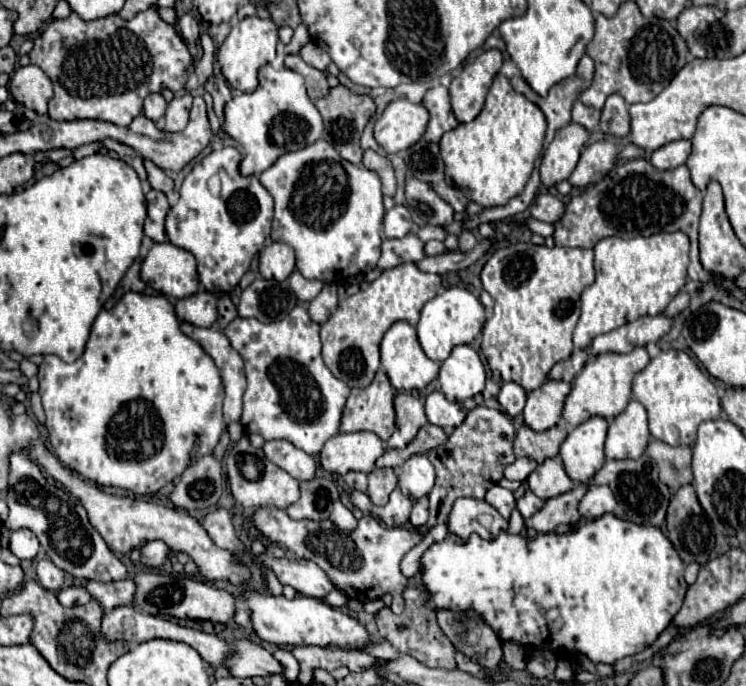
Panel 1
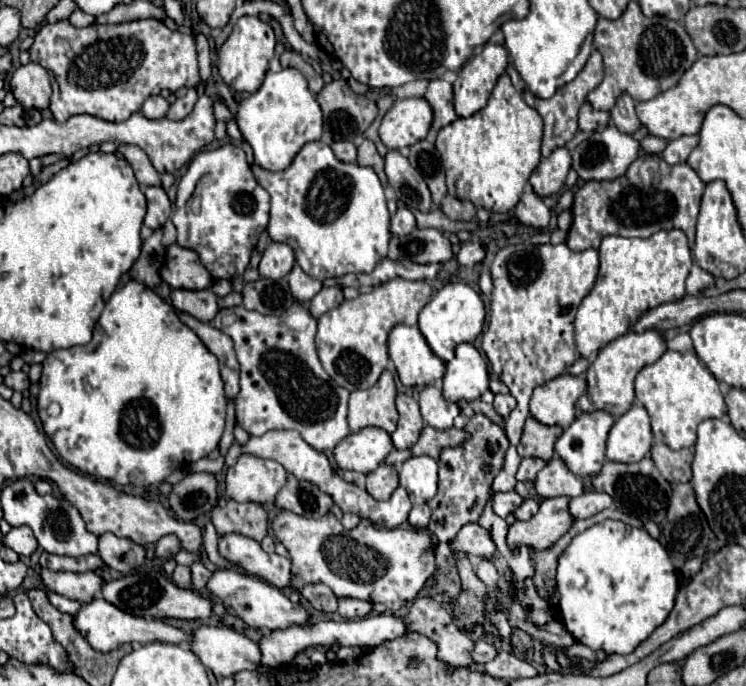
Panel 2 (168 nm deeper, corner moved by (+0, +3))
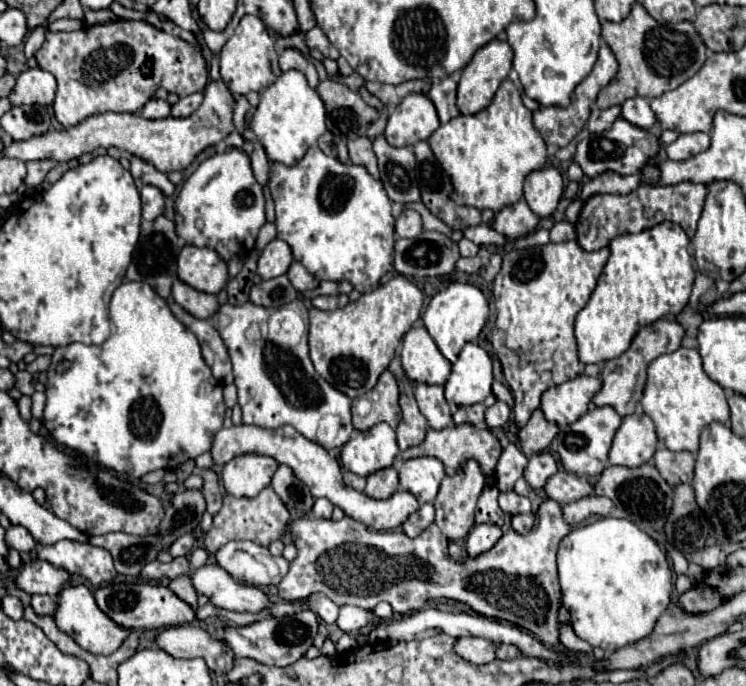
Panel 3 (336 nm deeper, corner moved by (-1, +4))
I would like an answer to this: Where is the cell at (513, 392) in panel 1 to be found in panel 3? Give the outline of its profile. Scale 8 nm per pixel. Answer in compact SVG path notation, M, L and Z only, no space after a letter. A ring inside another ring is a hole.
M496 401L492 407L486 409L484 421L488 427L502 427L510 421L510 407L502 401Z

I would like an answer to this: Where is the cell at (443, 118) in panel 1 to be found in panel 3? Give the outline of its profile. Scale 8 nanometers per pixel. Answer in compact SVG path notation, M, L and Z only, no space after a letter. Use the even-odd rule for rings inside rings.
M452 77L442 79L440 83L434 83L428 97L432 99L440 123L448 123L452 117L460 115L460 111L456 109L456 81Z

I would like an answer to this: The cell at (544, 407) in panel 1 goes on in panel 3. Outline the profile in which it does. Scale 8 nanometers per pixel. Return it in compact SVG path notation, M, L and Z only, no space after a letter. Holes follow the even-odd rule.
M578 375L576 379L550 387L542 395L540 409L544 411L546 419L550 419L550 423L556 423L558 427L570 425L588 411L588 405L600 387L602 379Z

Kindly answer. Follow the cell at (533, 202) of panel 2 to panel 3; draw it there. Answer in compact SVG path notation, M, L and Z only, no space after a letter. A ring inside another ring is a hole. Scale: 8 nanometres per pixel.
M520 199L518 203L508 205L500 213L496 213L490 227L508 239L518 239L532 233L538 227L538 221L538 215L534 215L526 201Z

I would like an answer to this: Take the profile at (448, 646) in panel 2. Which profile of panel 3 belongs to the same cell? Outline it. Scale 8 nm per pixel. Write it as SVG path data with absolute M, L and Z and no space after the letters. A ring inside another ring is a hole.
M460 637L454 649L466 661L476 663L476 665L482 665L482 663L490 663L490 661L496 659L498 645L494 645L492 641L486 641L482 637Z

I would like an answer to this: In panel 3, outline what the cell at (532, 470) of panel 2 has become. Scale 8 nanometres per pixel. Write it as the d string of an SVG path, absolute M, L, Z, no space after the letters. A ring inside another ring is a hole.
M542 451L538 455L532 455L526 469L524 469L524 479L532 489L540 489L546 485L546 481L558 471L554 457L548 451Z

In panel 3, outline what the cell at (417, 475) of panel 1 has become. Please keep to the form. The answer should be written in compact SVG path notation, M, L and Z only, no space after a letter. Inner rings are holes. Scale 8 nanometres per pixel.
M418 457L418 459L408 459L400 465L398 469L400 475L400 487L408 493L412 493L420 505L432 503L440 481L444 479L444 465L442 461L434 457Z

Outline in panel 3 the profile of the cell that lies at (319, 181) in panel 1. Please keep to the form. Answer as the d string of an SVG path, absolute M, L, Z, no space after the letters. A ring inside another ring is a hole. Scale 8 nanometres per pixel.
M310 147L292 167L272 163L268 187L276 203L278 239L290 245L294 259L318 281L348 281L360 293L370 293L380 285L384 273L394 271L394 217L390 213L390 199L380 180L372 177L367 169L354 163L340 163L324 155L318 147Z

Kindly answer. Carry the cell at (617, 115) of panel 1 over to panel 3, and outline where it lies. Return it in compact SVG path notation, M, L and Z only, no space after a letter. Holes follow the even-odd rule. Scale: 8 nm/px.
M632 97L622 105L622 117L636 127L648 129L656 123L656 113L650 109L650 99Z

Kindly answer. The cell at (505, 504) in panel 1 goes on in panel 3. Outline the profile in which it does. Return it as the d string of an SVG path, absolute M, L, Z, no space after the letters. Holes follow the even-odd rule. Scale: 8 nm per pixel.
M514 491L500 493L498 505L500 505L500 509L502 509L504 513L510 513L510 515L530 513L530 501L528 501L528 497L520 497L520 495L516 495Z

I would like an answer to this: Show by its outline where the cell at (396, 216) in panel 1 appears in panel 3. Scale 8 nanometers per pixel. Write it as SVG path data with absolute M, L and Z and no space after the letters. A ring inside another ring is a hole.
M404 209L396 221L396 233L398 233L398 237L404 237L404 239L412 239L412 237L420 235L422 233L420 215L412 209Z

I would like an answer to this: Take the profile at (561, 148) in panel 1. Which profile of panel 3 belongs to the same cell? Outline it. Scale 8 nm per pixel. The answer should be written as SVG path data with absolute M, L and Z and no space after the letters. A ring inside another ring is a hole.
M550 167L532 171L524 181L524 199L538 217L550 217L562 197L562 175Z

